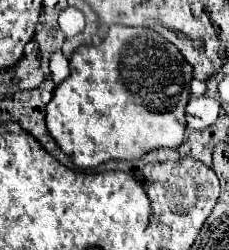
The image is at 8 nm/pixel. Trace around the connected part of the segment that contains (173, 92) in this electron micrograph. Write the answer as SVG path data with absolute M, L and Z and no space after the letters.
M111 25L99 47L79 47L69 59L69 67L69 77L53 91L53 99L47 105L47 129L77 167L97 167L109 159L141 159L153 149L175 149L183 143L187 127L185 105L189 101L193 69L165 37L151 29Z

